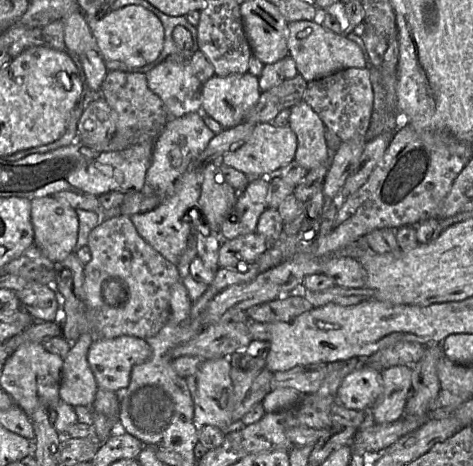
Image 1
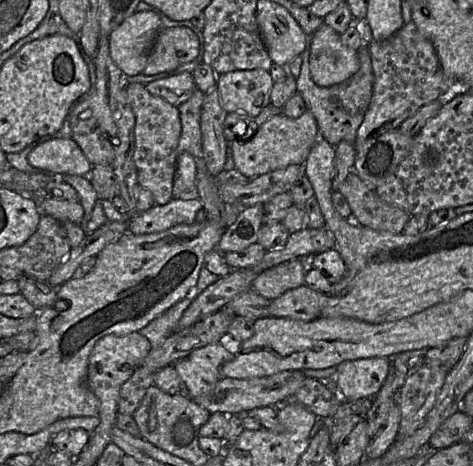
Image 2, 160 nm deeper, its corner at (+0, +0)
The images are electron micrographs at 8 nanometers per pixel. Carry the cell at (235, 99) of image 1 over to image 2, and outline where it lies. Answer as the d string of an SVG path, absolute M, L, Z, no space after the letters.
M263 69L239 70L219 75L216 87L220 104L227 113L238 112L256 117L271 104L274 81Z

